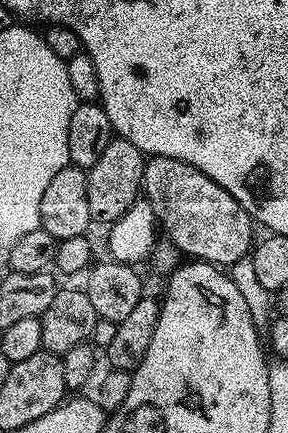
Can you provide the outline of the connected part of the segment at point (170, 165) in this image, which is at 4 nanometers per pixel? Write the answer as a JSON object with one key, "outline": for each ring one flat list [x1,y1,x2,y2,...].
{"outline":[[150,156,143,165,142,194,149,201,162,234,164,231,171,238,172,245,177,250,184,251,187,257,195,261,213,263,223,269,230,268,231,264,238,259,248,258,253,247,251,214,245,209,241,209,238,201,225,189,221,189,221,185,217,185,217,181,205,177,205,173,201,173,201,169,197,169,185,161,177,161,173,157]]}

